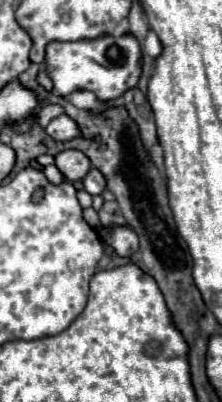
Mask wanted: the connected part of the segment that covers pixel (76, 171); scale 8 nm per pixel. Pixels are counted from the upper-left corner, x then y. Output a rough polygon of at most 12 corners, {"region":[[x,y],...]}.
{"region":[[60,151],[56,167],[70,183],[90,171],[80,151]]}

